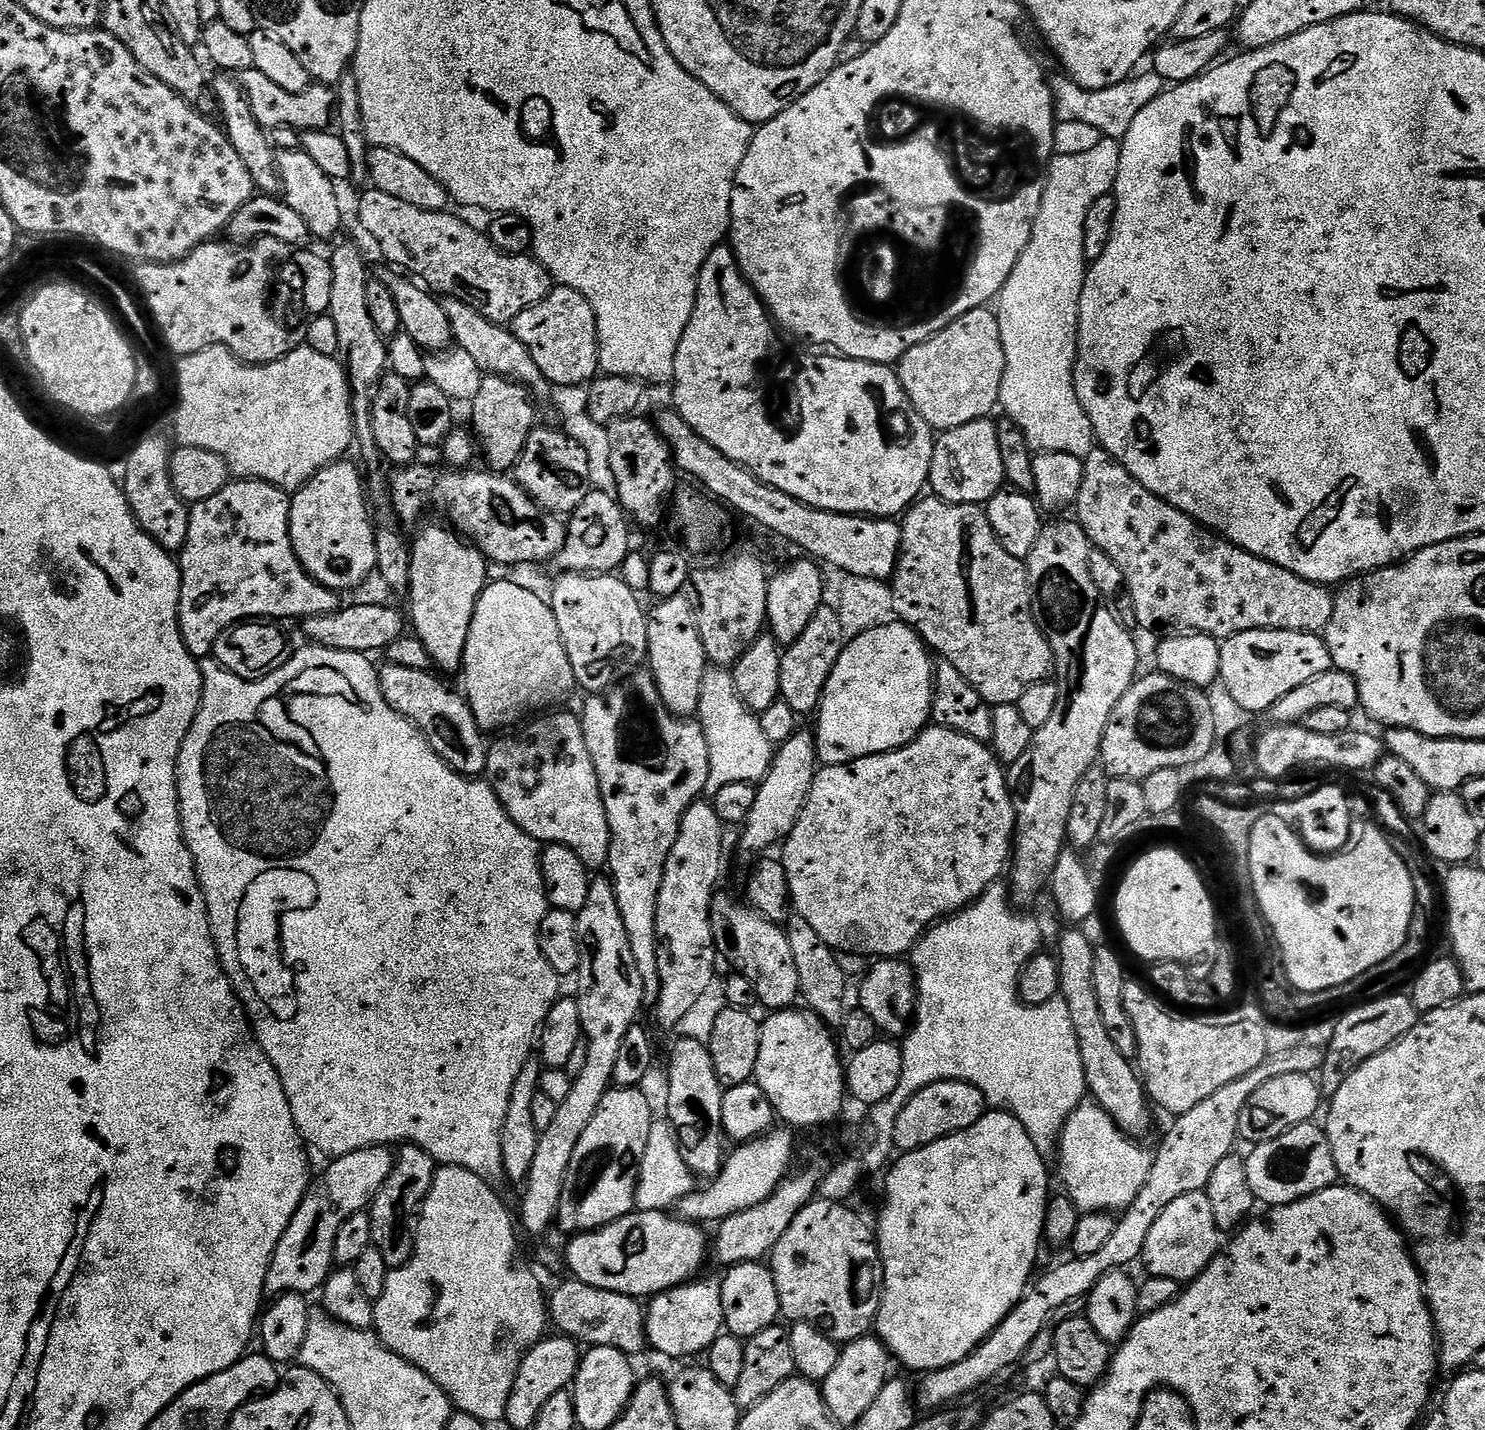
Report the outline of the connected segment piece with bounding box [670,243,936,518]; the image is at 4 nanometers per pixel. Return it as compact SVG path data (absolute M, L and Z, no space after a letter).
M727 243L718 245L714 250L710 250L710 254L706 254L706 262L702 262L702 270L698 274L698 290L696 291L696 301L694 302L694 310L690 314L690 322L686 322L686 330L682 334L682 342L678 342L678 350L674 354L674 374L670 381L672 388L672 400L675 411L682 414L682 418L686 418L686 422L690 422L690 426L694 426L694 430L698 430L698 434L702 434L702 438L706 438L706 442L710 442L710 446L714 446L718 450L722 450L722 454L726 454L726 458L730 458L735 464L740 464L744 468L748 468L762 482L769 484L771 488L782 490L786 494L790 494L794 498L798 498L803 504L810 505L811 508L821 508L827 512L841 512L847 516L875 516L877 518L896 518L906 512L913 504L921 497L928 484L928 475L930 474L930 462L934 454L934 446L936 445L936 436L934 430L929 426L922 417L918 414L918 410L914 410L914 406L910 402L910 398L906 394L906 390L900 385L900 378L895 371L887 364L871 364L865 360L849 360L839 354L828 354L832 356L812 356L809 360L804 360L800 364L800 369L797 370L792 364L784 364L777 372L771 372L764 365L764 359L768 356L768 343L772 340L772 328L774 329L773 321L770 319L770 313L764 304L760 301L760 296L752 289L747 278L740 272L740 266L736 262L736 255L732 253L731 247Z

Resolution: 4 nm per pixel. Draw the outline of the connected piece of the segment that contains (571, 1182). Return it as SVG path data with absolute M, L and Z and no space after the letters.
M637 1022L626 1030L626 1038L622 1038L622 1047L618 1049L618 1062L614 1062L613 1086L598 1102L598 1110L594 1118L590 1118L590 1126L582 1130L582 1138L578 1138L578 1146L574 1146L574 1155L570 1157L570 1166L566 1170L566 1178L562 1182L562 1196L556 1211L558 1224L568 1234L593 1232L595 1228L604 1228L623 1216L629 1216L636 1208L636 1187L640 1181L640 1160L646 1154L646 1142L650 1138L650 1130L654 1123L652 1104L639 1092L632 1088L640 1084L648 1076L652 1068L652 1040L648 1032Z

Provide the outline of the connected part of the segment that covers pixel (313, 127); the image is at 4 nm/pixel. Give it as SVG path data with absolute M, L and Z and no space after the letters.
M253 67L239 73L238 79L250 104L250 110L254 110L254 118L265 130L295 128L301 133L315 132L327 129L331 125L328 123L333 123L336 93L329 85L312 82L301 92L282 90L282 86L270 82L270 78L262 74L262 70Z

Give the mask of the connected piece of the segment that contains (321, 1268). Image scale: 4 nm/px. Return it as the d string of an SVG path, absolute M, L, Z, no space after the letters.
M388 1146L359 1148L354 1154L335 1157L320 1177L308 1185L308 1193L302 1198L286 1234L274 1250L270 1270L264 1283L265 1293L275 1298L285 1292L309 1294L323 1289L328 1275L334 1270L334 1238L338 1226L350 1218L350 1214L365 1211L371 1205L378 1190L390 1178L390 1170L396 1164L393 1149Z

